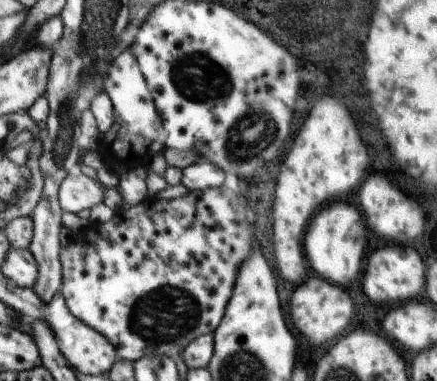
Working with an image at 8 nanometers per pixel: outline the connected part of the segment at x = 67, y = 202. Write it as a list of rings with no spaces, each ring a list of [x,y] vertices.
[[[85,174],[68,177],[61,183],[59,202],[63,211],[80,213],[82,209],[93,209],[102,203],[104,189],[99,181],[96,181]]]

